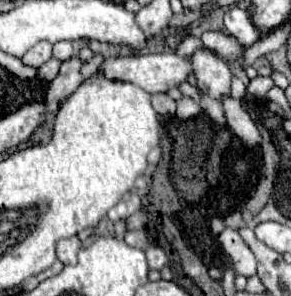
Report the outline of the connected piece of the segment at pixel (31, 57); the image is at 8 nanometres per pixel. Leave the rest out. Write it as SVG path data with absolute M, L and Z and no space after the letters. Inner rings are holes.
M39 41L35 47L31 47L21 57L21 61L29 67L41 67L43 63L47 63L51 59L51 51L53 51L53 45L49 41Z

